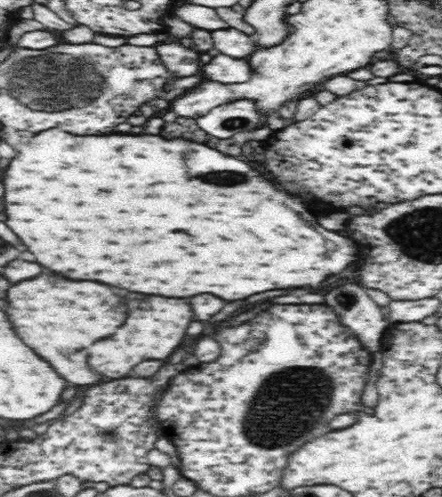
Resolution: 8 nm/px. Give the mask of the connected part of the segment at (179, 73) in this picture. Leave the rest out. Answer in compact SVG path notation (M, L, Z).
M177 43L159 44L155 47L158 56L162 59L162 64L167 67L173 79L177 77L189 77L189 75L199 74L199 55L187 47L181 47Z

